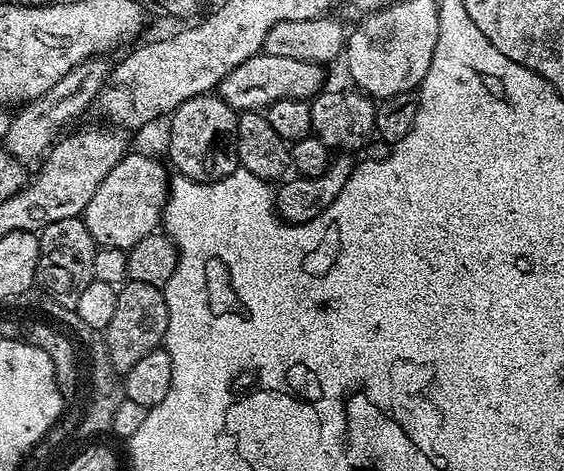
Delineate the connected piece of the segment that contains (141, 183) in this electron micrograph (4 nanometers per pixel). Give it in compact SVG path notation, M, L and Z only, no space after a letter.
M128 152L113 172L101 180L97 192L93 192L93 200L89 200L81 215L96 247L108 246L126 252L137 244L137 240L145 240L145 236L156 233L169 189L168 167L164 166L147 154Z

